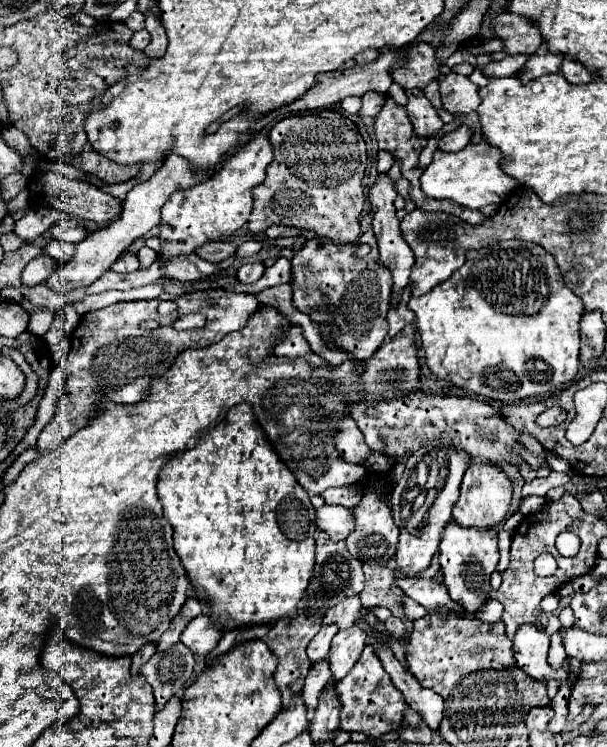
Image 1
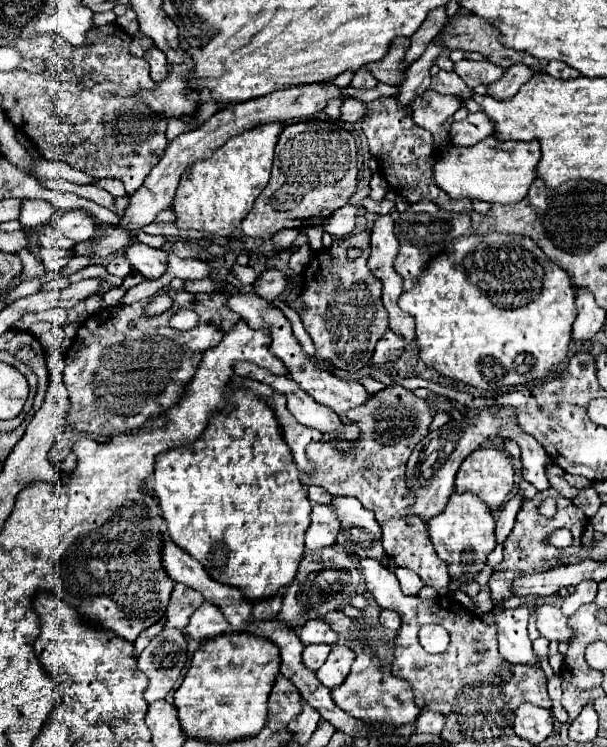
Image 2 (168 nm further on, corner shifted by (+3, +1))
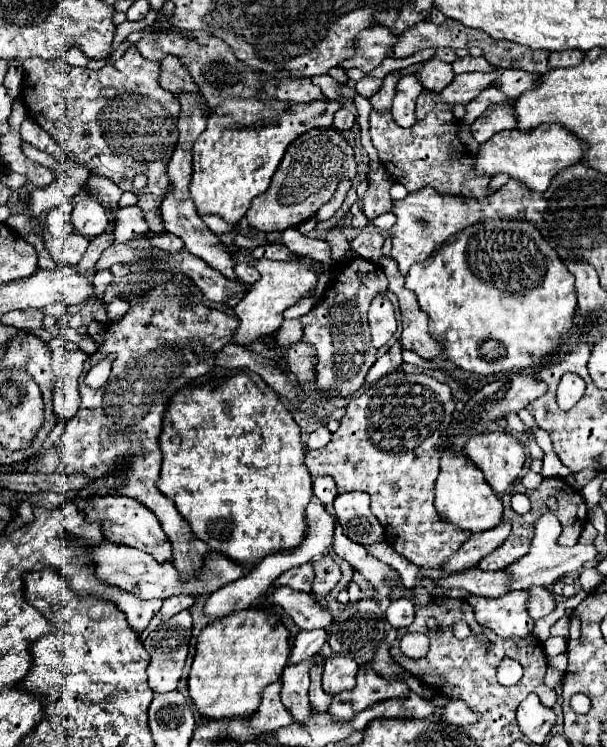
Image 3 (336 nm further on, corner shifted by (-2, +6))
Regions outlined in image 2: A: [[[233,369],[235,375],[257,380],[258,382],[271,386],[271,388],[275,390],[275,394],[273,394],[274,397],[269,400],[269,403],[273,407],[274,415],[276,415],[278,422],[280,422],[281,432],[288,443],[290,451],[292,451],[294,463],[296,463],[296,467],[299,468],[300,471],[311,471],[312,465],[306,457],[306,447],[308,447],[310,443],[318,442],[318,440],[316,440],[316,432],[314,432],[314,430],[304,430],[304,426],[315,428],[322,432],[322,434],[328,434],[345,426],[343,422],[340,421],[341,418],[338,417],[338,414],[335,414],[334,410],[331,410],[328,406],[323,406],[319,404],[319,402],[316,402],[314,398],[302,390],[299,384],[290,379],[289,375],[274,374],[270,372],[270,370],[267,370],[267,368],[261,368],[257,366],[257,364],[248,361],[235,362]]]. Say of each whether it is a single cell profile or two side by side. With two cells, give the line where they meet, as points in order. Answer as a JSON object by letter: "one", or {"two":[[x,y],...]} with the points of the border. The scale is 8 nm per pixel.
{"A":{"two":[[275,393],[279,393],[285,398],[286,407],[291,415],[304,425]]}}

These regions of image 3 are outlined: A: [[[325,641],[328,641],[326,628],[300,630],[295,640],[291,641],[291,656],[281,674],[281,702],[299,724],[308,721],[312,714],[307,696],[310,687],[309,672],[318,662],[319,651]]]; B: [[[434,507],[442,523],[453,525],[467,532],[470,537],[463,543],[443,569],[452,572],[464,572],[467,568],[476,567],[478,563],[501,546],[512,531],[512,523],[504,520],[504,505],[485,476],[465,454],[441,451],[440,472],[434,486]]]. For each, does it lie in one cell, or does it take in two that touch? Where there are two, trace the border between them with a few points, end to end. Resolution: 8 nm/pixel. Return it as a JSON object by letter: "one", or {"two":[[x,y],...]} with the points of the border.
{"A":{"two":[[318,655],[316,653],[298,663],[288,664]]},"B":{"two":[[503,520],[487,531],[478,532],[470,536]]}}

